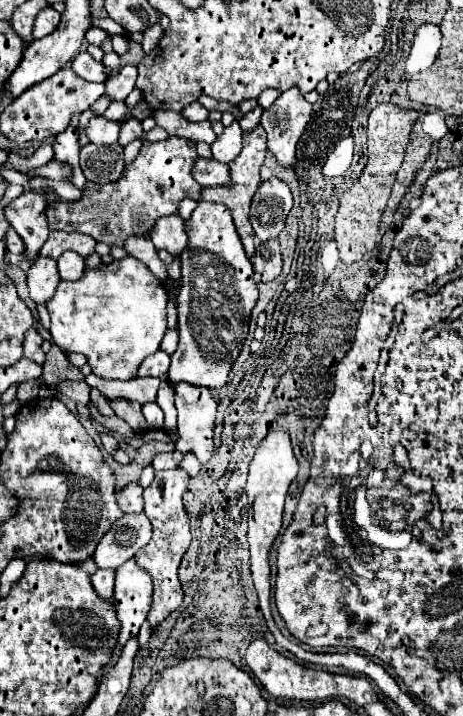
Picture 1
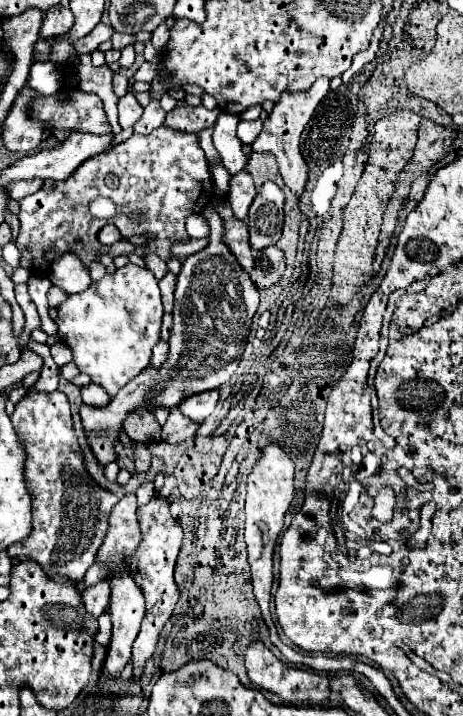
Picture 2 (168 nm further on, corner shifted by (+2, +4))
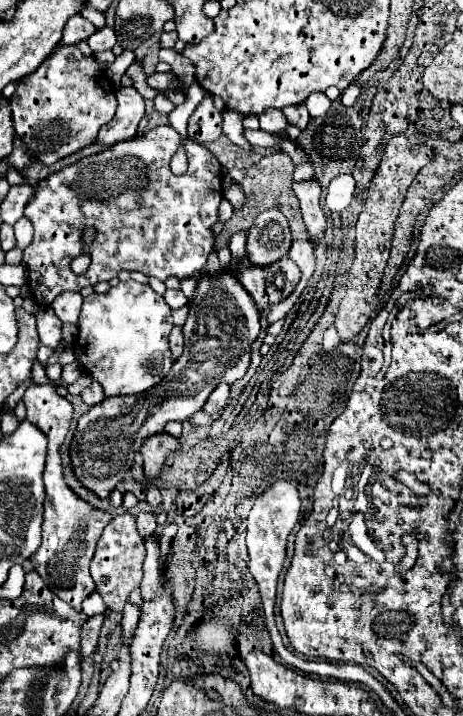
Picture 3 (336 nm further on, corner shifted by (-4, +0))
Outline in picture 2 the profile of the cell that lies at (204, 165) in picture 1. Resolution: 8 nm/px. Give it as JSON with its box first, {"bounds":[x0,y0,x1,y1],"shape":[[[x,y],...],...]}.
{"bounds":[227,171,257,219],"shape":[[[239,171],[239,173],[231,175],[227,199],[233,207],[235,217],[239,217],[239,219],[247,217],[247,209],[249,209],[251,201],[255,199],[255,195],[257,195],[255,183],[253,183],[251,175],[247,175],[247,171]]]}

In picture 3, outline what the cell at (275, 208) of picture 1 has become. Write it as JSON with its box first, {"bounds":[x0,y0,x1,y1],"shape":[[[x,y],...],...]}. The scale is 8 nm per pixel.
{"bounds":[247,209,291,267],"shape":[[[267,209],[257,215],[247,233],[247,259],[255,267],[267,267],[285,257],[291,247],[289,223],[279,209]]]}

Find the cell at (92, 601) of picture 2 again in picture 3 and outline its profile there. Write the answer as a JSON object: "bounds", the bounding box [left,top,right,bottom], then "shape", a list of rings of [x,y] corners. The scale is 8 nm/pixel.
{"bounds":[81,615,105,659],"shape":[[[95,615],[95,617],[89,617],[83,623],[83,627],[81,627],[81,657],[83,659],[95,653],[97,643],[99,643],[99,631],[101,631],[103,619],[105,619],[105,615]]]}

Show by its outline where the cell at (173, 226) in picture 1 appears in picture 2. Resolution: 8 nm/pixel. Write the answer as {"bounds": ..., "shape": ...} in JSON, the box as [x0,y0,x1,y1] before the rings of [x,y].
{"bounds":[171,239,207,259],"shape":[[[187,239],[187,241],[175,241],[173,245],[171,245],[171,253],[173,253],[173,257],[177,257],[177,259],[185,259],[185,257],[189,257],[189,255],[193,255],[193,253],[197,253],[199,249],[203,249],[207,245],[207,239]]]}

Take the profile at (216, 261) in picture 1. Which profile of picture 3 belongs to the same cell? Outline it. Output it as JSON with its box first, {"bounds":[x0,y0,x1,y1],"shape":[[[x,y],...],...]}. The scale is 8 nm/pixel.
{"bounds":[69,269,261,499],"shape":[[[229,269],[217,271],[215,277],[205,273],[199,279],[187,323],[183,325],[185,351],[173,363],[171,373],[151,391],[131,397],[109,397],[81,415],[69,445],[73,475],[81,485],[93,491],[99,499],[107,499],[131,469],[135,453],[147,437],[161,433],[169,421],[185,421],[201,411],[217,383],[225,381],[231,385],[245,375],[251,343],[259,331],[261,313]]]}

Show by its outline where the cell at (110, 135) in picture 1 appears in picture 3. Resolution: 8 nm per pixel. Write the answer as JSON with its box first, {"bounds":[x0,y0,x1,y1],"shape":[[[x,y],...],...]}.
{"bounds":[9,45,117,167],"shape":[[[59,45],[33,75],[17,83],[9,105],[15,135],[23,139],[33,159],[49,167],[95,143],[99,129],[115,115],[117,97],[111,81],[105,79],[105,73],[99,69],[95,55],[87,57],[75,45]]]}

